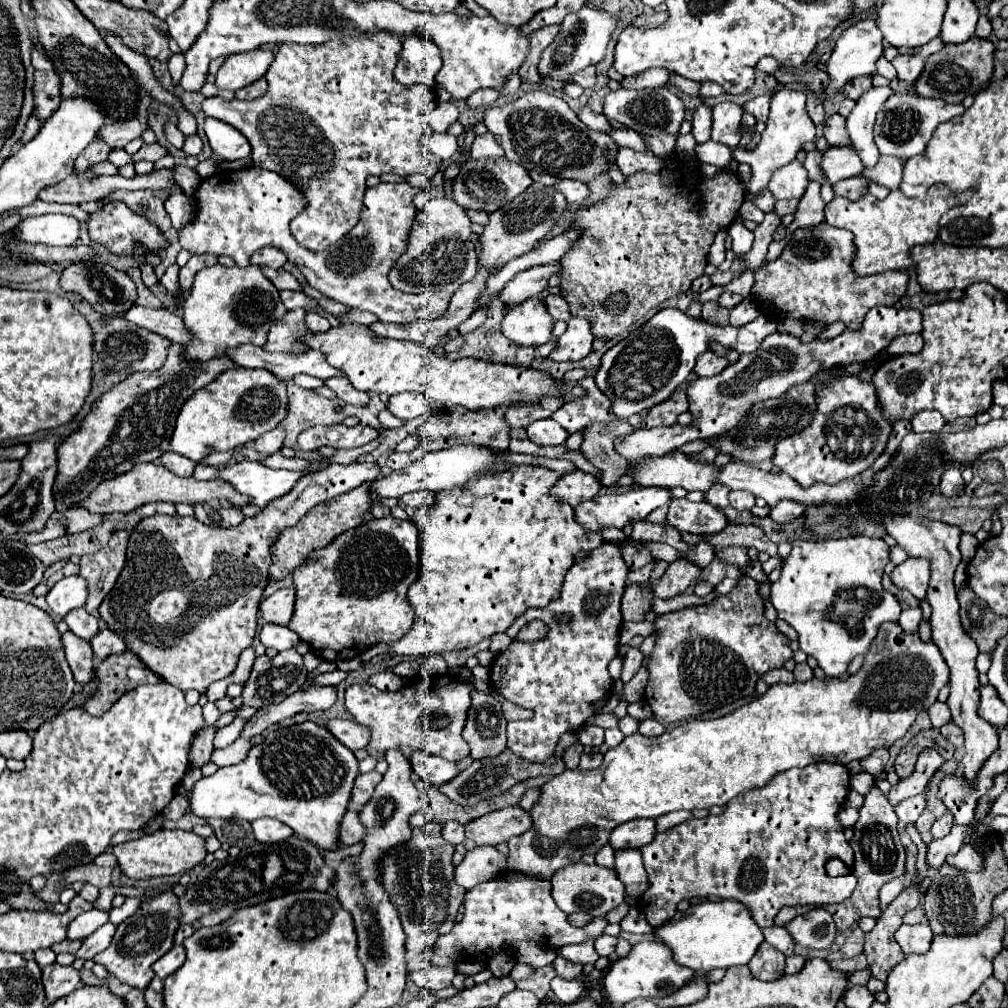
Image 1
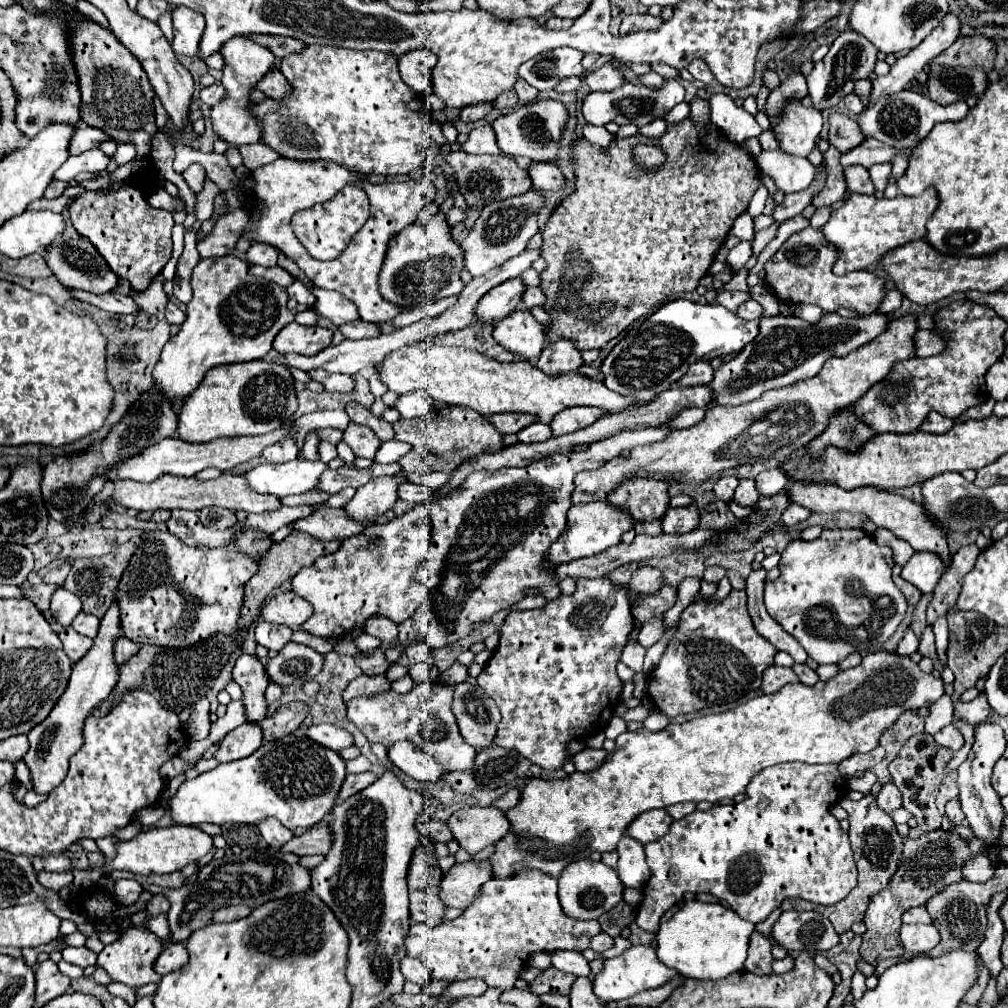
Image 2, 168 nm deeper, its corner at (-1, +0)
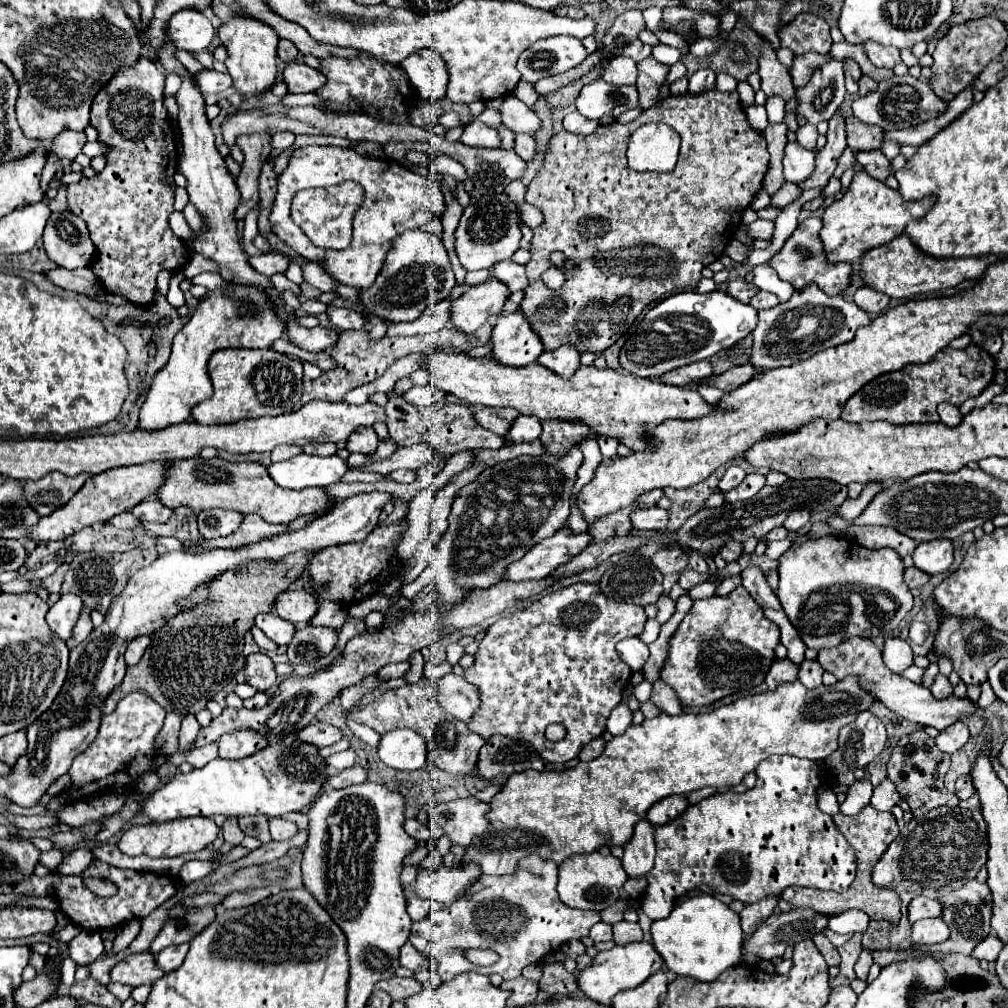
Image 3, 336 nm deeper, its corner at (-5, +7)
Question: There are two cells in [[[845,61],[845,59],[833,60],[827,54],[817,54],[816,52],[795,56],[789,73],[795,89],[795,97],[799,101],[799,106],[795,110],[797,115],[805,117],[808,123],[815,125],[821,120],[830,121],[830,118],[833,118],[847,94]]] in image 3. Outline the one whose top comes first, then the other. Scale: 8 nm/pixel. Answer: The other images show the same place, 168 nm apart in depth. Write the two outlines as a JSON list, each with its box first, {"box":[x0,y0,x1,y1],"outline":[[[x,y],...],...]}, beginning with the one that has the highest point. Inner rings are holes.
[{"box":[789,52,831,89],"outline":[[[816,52],[795,56],[792,66],[789,68],[794,89],[806,86],[814,69],[823,66],[823,63],[830,61],[830,59],[831,57],[827,54],[817,54]]]},{"box":[795,59,847,125],"outline":[[[830,59],[814,69],[806,86],[795,89],[795,97],[799,101],[795,110],[797,115],[815,125],[821,120],[833,118],[847,94],[845,61]]]}]

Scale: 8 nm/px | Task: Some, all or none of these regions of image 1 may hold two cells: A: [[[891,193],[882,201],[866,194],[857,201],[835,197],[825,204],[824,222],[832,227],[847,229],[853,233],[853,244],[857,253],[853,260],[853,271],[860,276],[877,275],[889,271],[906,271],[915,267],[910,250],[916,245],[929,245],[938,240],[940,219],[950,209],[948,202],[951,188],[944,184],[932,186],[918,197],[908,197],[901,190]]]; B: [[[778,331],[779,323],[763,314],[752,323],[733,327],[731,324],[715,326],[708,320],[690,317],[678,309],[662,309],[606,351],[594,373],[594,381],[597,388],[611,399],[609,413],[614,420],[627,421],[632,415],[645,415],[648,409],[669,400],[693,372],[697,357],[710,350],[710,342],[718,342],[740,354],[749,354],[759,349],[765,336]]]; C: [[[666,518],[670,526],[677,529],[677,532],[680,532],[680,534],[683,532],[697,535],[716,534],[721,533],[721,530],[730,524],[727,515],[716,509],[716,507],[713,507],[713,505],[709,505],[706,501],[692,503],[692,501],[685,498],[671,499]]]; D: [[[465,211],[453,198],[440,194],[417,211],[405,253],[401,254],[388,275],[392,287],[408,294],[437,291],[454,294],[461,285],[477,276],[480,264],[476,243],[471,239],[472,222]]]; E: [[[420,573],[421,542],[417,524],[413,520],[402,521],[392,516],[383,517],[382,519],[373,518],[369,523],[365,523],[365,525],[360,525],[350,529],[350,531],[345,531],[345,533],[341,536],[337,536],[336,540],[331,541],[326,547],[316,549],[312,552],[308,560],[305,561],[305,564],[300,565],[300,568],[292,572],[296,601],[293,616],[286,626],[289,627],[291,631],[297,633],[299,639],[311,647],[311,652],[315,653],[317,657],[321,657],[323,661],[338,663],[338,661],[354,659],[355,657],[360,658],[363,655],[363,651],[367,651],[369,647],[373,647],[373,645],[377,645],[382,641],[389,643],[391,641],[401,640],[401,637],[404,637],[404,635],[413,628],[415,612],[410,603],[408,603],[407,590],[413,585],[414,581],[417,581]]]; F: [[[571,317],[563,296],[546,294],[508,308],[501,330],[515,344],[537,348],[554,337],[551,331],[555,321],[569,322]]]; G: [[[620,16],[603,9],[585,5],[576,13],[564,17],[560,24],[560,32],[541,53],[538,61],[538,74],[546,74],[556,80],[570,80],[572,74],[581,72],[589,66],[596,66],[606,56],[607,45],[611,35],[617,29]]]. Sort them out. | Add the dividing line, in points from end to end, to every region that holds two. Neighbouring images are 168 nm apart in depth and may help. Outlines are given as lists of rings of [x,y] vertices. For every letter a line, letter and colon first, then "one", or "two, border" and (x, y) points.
A: one
B: one
C: one
D: one
E: one
F: two, border (543, 296), (545, 310), (555, 320)
G: one

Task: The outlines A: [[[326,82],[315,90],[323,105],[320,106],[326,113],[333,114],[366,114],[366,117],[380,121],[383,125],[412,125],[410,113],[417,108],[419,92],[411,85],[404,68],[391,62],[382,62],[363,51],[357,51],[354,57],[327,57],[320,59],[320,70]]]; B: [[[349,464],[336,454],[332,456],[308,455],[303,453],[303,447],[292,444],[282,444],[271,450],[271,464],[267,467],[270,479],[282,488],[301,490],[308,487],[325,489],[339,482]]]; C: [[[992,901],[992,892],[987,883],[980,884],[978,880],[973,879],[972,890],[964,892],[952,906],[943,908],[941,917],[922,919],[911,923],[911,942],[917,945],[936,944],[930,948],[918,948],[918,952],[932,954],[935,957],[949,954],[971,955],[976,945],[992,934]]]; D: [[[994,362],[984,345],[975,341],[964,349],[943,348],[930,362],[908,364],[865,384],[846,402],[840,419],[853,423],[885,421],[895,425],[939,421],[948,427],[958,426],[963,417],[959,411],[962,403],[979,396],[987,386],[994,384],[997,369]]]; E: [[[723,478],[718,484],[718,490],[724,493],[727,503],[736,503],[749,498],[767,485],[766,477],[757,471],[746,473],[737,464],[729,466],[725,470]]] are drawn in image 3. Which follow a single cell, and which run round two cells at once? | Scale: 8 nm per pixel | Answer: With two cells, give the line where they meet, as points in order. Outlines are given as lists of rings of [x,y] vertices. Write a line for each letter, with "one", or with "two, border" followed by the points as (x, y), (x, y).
A: one
B: two, border (302, 453), (300, 452), (287, 459), (271, 463)
C: two, border (941, 916), (941, 919), (949, 929), (949, 934), (943, 942), (936, 944)
D: two, border (958, 407), (953, 403), (942, 401), (936, 407), (939, 420)
E: two, border (747, 473), (740, 483), (724, 493)

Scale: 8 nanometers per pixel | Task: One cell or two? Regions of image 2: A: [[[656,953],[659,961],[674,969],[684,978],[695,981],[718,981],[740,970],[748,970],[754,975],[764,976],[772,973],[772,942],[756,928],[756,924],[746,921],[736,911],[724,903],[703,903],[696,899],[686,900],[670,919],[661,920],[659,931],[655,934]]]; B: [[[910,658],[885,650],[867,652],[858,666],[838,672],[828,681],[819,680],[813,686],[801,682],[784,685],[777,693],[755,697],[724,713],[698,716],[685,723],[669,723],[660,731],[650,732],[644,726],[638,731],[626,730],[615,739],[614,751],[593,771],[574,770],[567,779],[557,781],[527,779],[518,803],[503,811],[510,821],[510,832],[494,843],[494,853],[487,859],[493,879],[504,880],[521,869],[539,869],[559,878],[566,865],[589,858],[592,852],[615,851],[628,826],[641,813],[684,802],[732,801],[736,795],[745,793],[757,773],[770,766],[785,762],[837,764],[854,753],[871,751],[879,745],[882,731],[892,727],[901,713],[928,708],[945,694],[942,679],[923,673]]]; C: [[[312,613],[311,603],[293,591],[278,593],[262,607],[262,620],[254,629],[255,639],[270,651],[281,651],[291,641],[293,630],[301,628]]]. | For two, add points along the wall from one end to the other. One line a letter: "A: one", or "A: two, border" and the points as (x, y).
A: two, border (755, 927), (750, 933), (748, 940), (744, 962), (745, 969)
B: one
C: two, border (262, 620), (285, 624), (293, 629)

